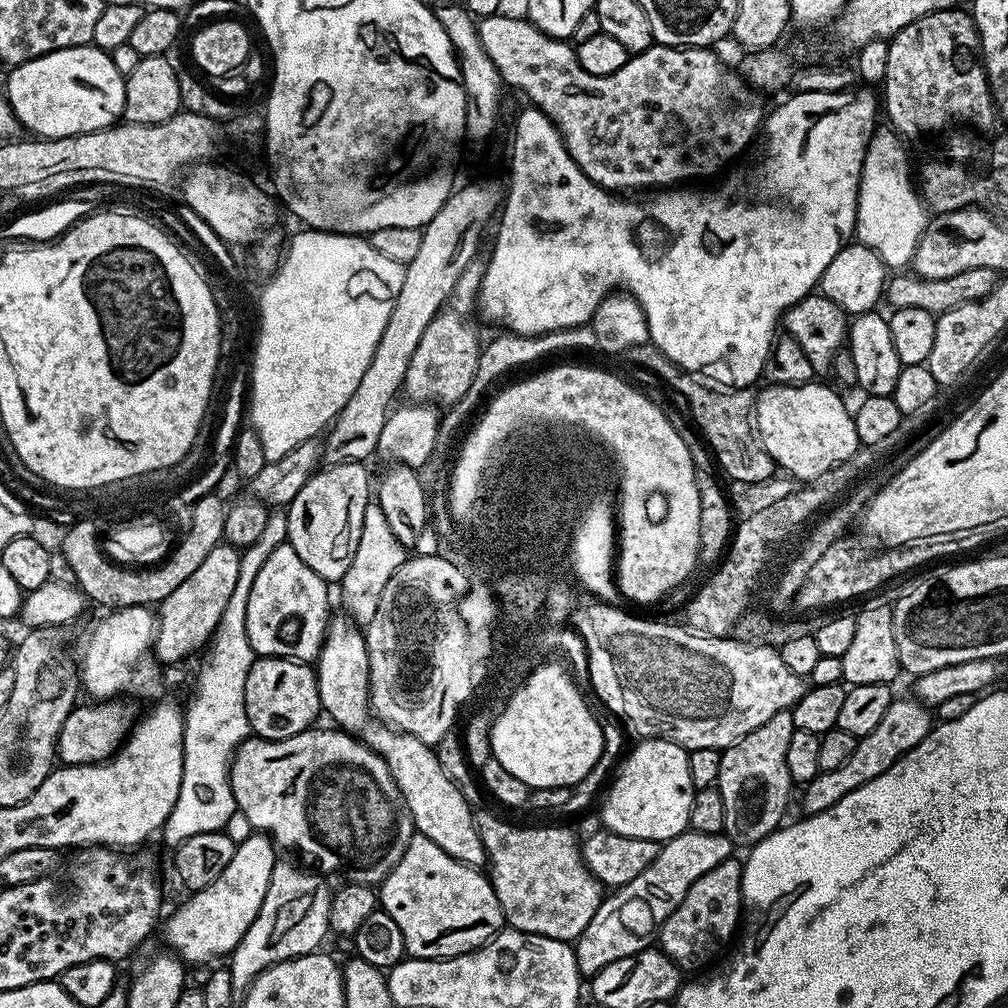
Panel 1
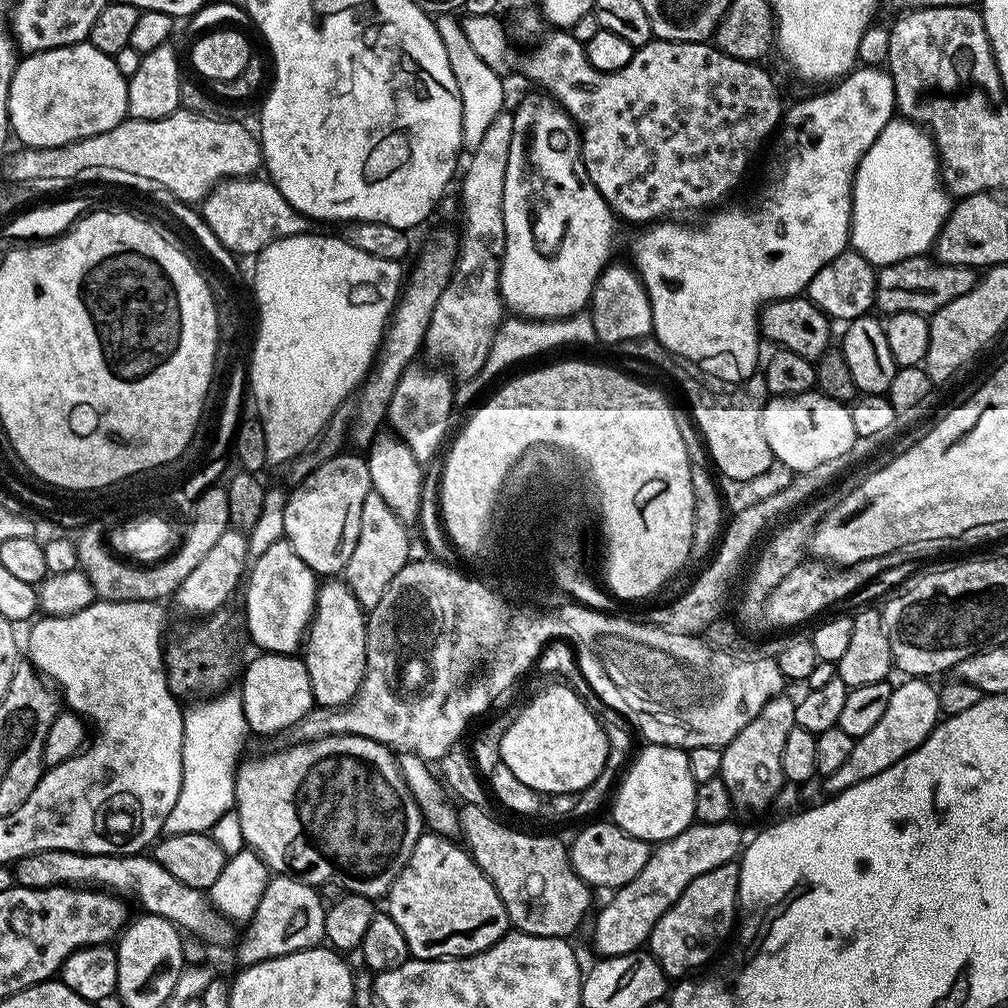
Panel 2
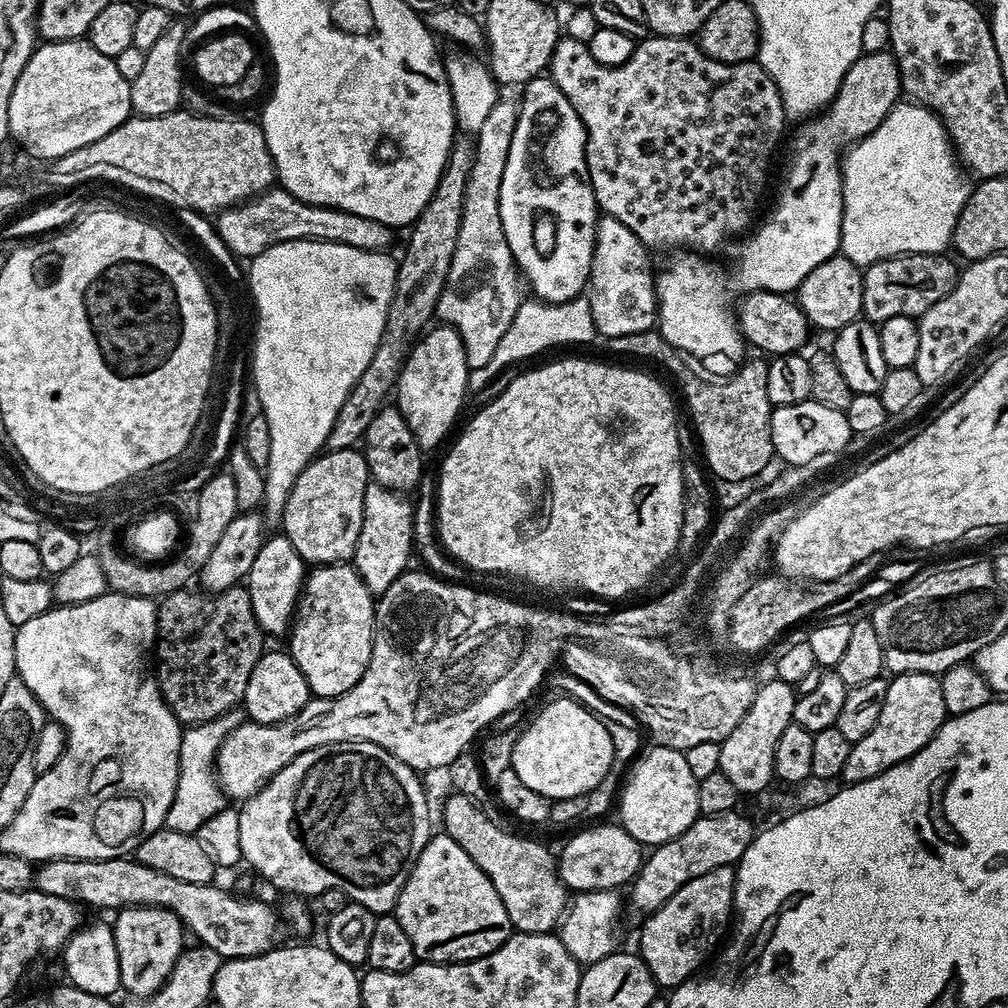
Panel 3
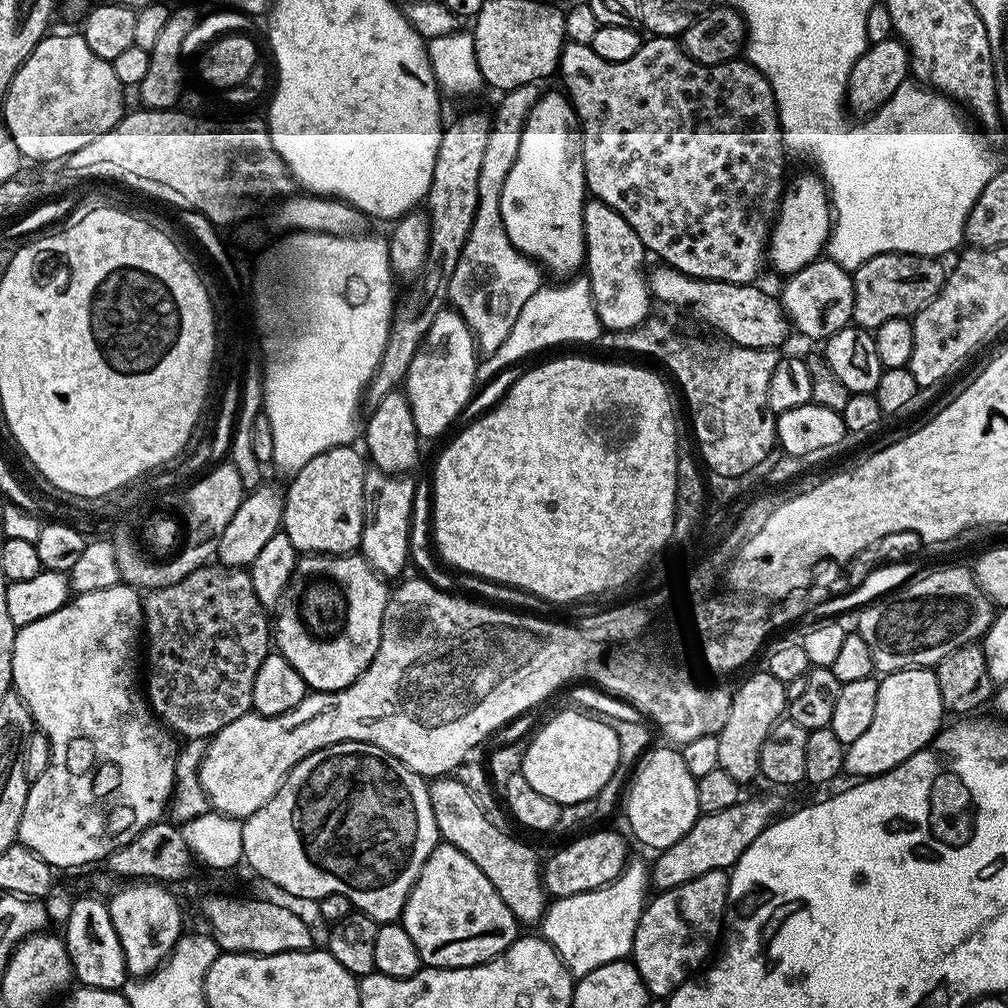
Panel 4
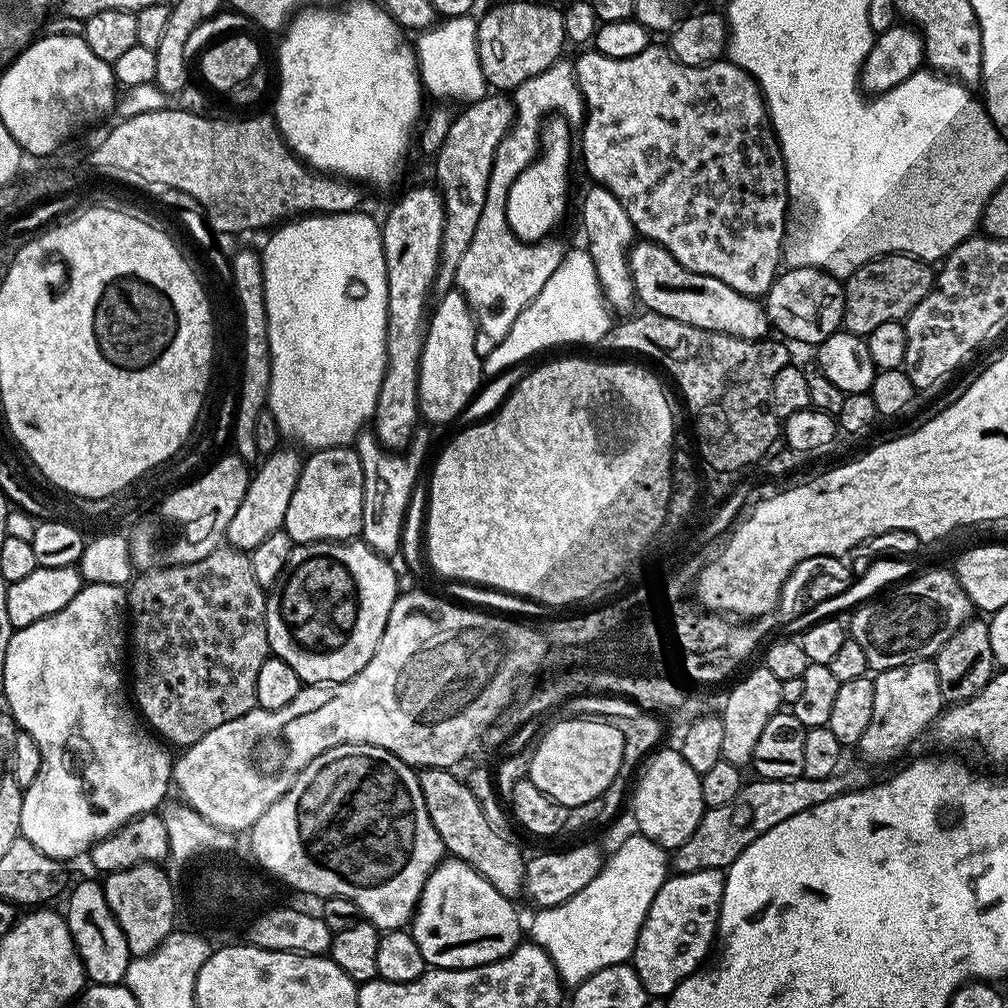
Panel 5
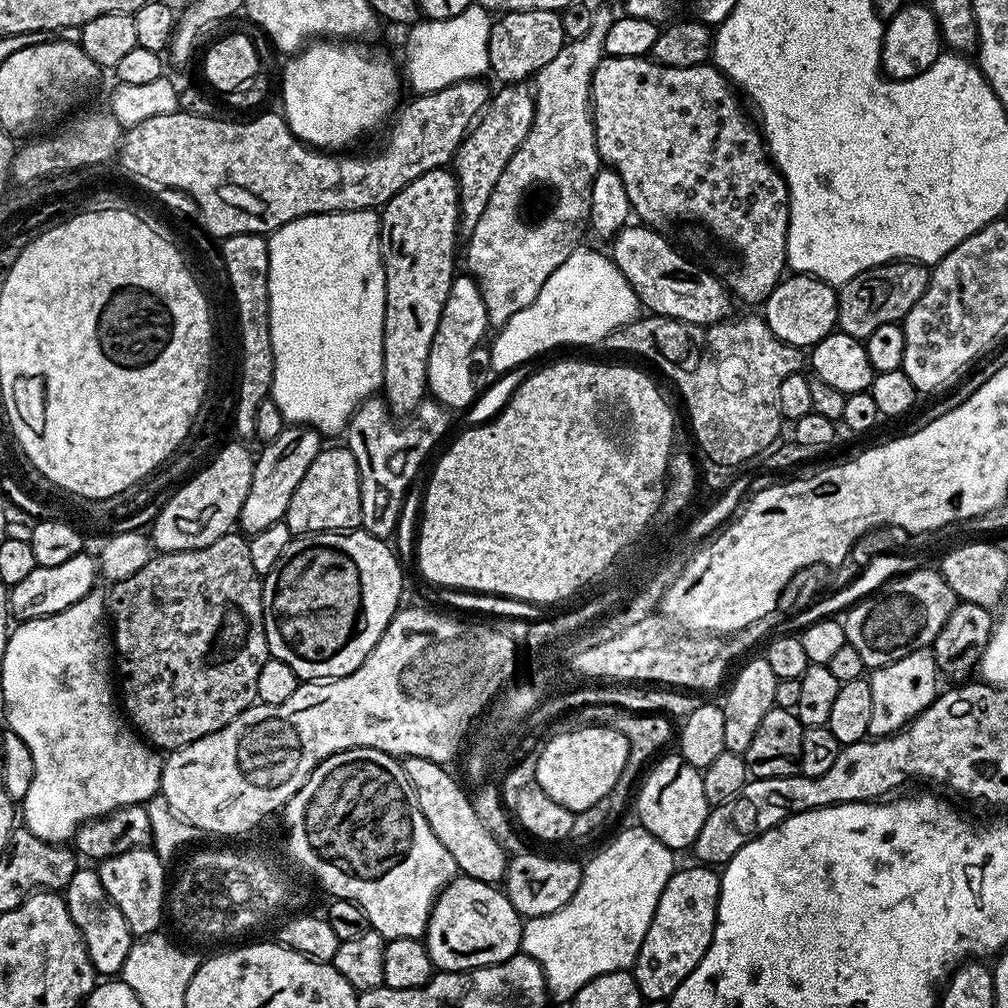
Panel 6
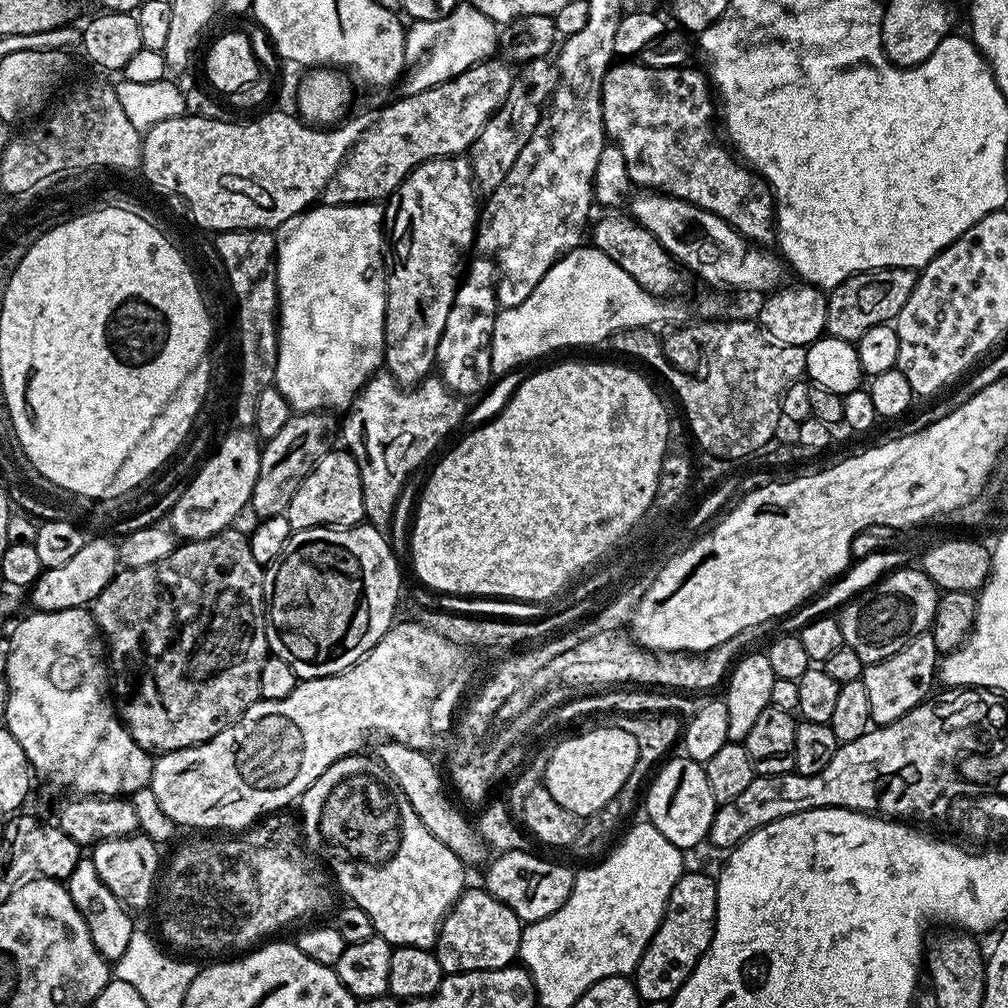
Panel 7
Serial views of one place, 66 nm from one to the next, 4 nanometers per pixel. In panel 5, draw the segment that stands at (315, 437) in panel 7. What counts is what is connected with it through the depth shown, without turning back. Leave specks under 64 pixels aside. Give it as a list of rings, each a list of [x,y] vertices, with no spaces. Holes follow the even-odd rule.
[[[281,446],[275,452],[267,453],[263,457],[264,465],[251,473],[248,489],[238,505],[234,518],[230,518],[230,526],[226,526],[225,541],[231,547],[240,549],[241,552],[252,553],[270,534],[281,531],[286,518],[286,506],[290,506],[290,497],[298,486],[302,456],[295,452],[295,447]]]

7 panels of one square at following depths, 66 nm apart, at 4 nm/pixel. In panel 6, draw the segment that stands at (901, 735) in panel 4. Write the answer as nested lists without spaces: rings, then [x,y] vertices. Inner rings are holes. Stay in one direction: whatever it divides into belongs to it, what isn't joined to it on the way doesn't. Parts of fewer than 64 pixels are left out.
[[[919,648],[898,662],[890,662],[881,668],[871,669],[867,677],[871,695],[870,730],[872,738],[891,738],[901,731],[907,720],[920,716],[936,700],[936,658],[928,648]]]

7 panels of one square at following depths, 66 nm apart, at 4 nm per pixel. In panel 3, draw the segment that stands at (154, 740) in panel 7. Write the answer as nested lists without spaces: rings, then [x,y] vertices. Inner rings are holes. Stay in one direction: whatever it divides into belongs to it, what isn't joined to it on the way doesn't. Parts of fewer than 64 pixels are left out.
[[[237,586],[213,593],[192,591],[181,590],[163,597],[156,613],[154,675],[160,687],[160,697],[184,726],[210,722],[239,709],[244,702],[246,682],[250,682],[254,666],[266,651],[266,634],[261,630],[258,618],[254,618],[254,606],[247,587]]]

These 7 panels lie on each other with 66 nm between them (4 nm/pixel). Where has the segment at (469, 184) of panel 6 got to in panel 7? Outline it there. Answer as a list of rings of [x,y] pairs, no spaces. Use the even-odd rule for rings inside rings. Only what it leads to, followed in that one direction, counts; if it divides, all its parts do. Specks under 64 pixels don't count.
[[[551,59],[530,60],[519,69],[510,86],[510,94],[506,94],[500,109],[486,122],[486,126],[482,126],[482,134],[478,134],[466,153],[466,159],[472,165],[472,179],[481,193],[490,194],[508,178],[526,142],[530,142],[530,134],[534,134],[538,126],[542,109],[551,100],[559,83],[560,71]]]

